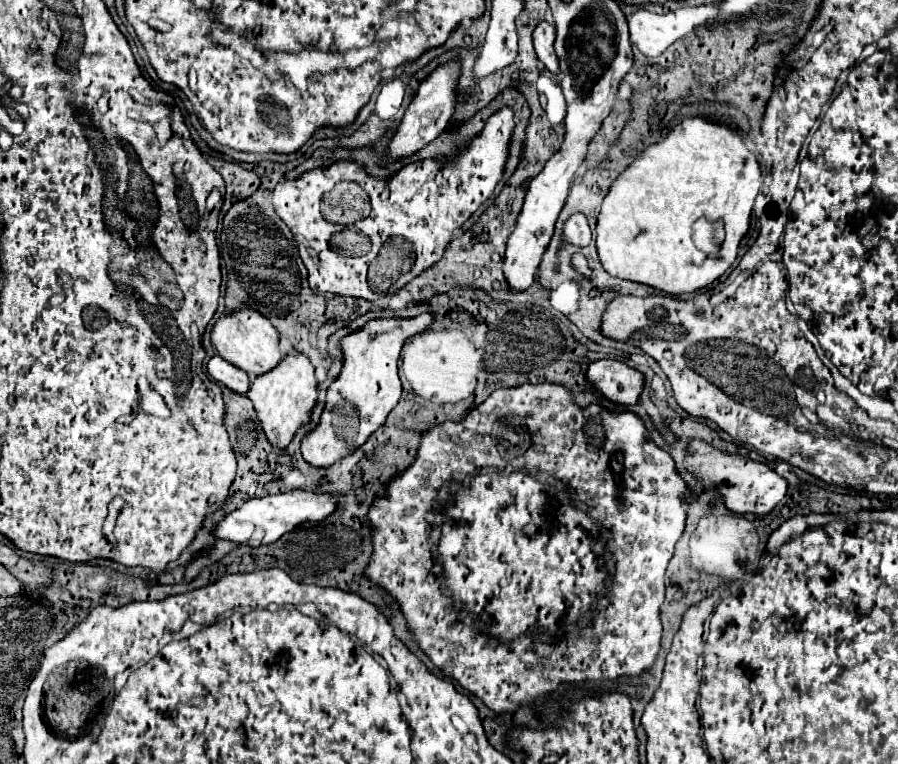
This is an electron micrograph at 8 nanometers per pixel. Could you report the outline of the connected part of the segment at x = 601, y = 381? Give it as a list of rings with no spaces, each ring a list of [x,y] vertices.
[[[612,359],[590,363],[586,381],[594,393],[606,397],[614,405],[634,405],[644,389],[642,373]]]

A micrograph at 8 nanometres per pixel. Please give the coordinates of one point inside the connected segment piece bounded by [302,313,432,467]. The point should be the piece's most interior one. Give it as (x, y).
(358, 402)

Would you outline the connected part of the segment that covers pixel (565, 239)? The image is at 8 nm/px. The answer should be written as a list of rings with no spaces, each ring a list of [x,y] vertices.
[[[574,213],[566,219],[562,233],[560,233],[560,249],[566,245],[576,245],[576,247],[586,247],[592,239],[588,219],[582,213]]]

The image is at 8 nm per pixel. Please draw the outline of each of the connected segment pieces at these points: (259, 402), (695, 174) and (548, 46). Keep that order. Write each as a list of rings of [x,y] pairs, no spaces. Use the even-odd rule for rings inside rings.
[[[286,355],[282,363],[274,367],[274,371],[264,373],[262,377],[254,377],[252,387],[246,395],[256,409],[256,419],[260,421],[266,439],[270,441],[270,445],[282,451],[290,445],[296,431],[302,425],[310,423],[310,415],[318,399],[318,383],[314,377],[314,367],[304,355],[296,355],[296,357]]]
[[[684,119],[664,139],[648,145],[610,185],[596,221],[596,249],[606,273],[618,279],[650,285],[670,297],[700,291],[718,281],[736,261],[738,245],[750,229],[754,199],[760,193],[762,175],[754,153],[728,125],[712,119]],[[700,217],[722,221],[726,237],[716,253],[702,253],[692,241],[692,225]]]
[[[546,21],[538,23],[538,27],[534,31],[534,49],[536,49],[540,63],[552,75],[558,75],[560,69],[558,69],[558,57],[554,53],[554,29]]]

